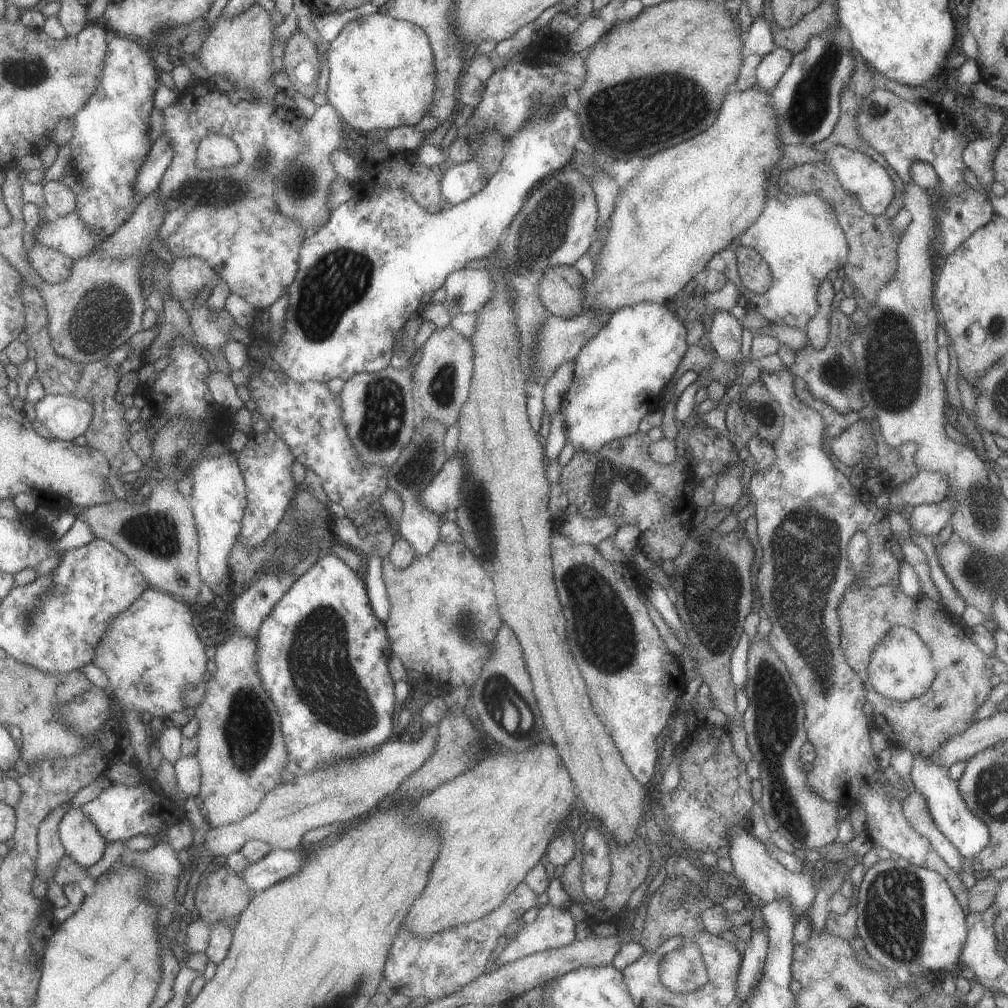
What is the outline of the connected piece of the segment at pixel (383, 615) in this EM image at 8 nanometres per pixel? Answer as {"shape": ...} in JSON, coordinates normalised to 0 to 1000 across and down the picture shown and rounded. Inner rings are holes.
{"shape":[[[370,550],[365,555],[364,563],[362,573],[368,601],[371,603],[372,610],[383,619],[387,615],[389,601],[381,574],[382,554]]]}

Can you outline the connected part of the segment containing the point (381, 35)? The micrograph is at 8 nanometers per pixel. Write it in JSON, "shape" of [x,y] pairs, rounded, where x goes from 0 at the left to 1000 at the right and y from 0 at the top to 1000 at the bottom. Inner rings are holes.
{"shape":[[[372,12],[346,21],[328,46],[324,95],[338,118],[356,131],[412,125],[432,101],[433,57],[427,36],[414,24]]]}

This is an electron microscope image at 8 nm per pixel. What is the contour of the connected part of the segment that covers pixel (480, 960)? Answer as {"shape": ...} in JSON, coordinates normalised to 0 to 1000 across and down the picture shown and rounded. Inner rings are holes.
{"shape":[[[515,877],[505,891],[487,907],[470,915],[453,917],[428,931],[414,931],[406,923],[396,923],[383,955],[381,970],[390,983],[408,991],[416,988],[434,994],[455,984],[468,973],[480,968],[490,948],[496,944],[495,931],[509,927],[518,918],[521,905],[536,901],[533,885],[525,877]]]}

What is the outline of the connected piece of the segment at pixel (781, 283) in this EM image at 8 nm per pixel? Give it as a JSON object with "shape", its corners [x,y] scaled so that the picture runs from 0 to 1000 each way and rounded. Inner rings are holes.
{"shape":[[[774,143],[775,157],[765,165],[759,187],[759,204],[749,220],[737,228],[729,238],[721,242],[721,246],[713,250],[719,259],[719,275],[731,284],[733,291],[739,295],[741,304],[752,310],[761,321],[780,321],[799,327],[801,317],[811,310],[811,284],[819,277],[822,269],[830,269],[840,258],[840,240],[830,222],[828,210],[824,204],[811,192],[778,192],[771,185],[773,173],[785,169],[801,161],[817,161],[816,152],[811,151],[807,144],[791,143],[791,145]],[[741,244],[753,250],[755,257],[762,263],[765,272],[763,288],[758,292],[748,292],[740,288],[730,268],[729,246]]]}

